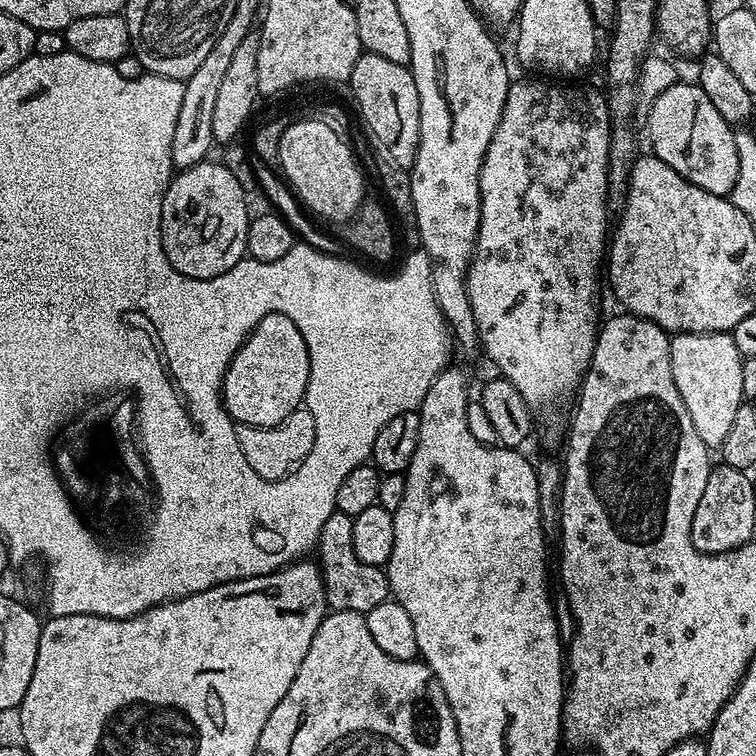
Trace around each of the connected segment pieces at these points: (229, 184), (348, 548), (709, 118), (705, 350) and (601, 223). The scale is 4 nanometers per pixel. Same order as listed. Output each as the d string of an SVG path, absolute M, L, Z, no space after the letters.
M221 162L177 171L162 198L160 233L166 258L182 274L205 280L226 274L248 250L248 200L234 174Z
M335 511L322 522L318 541L318 563L320 577L324 580L326 602L334 612L350 610L351 612L369 612L383 600L389 599L388 574L381 566L370 566L354 554L354 526L352 517Z
M677 81L660 93L647 110L651 153L700 189L719 196L731 195L738 178L735 131L715 109L700 85Z
M682 332L673 335L671 341L670 370L674 374L674 386L678 386L682 402L686 402L686 414L690 414L690 422L694 422L694 430L698 430L698 438L702 438L704 445L710 450L719 449L726 442L730 425L746 400L742 390L742 366L745 357L740 355L734 338L726 332Z
M532 78L536 80L520 80L509 83L508 94L506 96L506 106L502 112L502 118L498 124L498 130L494 132L494 138L490 140L490 146L486 150L486 158L482 162L482 170L480 171L480 225L478 226L478 234L476 235L476 250L472 253L472 265L468 267L468 297L470 298L470 306L474 314L474 322L476 323L476 335L478 337L479 347L484 347L486 355L492 359L492 364L497 368L499 375L505 380L514 382L514 387L518 390L518 394L522 394L522 398L526 398L526 406L537 417L544 419L544 440L548 444L561 443L562 433L565 431L566 416L563 412L569 411L570 405L573 403L574 397L577 395L578 389L583 381L584 373L588 371L592 355L594 354L594 346L596 345L596 334L600 330L602 323L602 315L600 316L600 308L596 305L596 299L600 296L600 280L602 284L602 265L606 260L606 245L610 240L610 222L608 226L608 215L610 209L608 206L608 151L610 150L610 141L612 141L612 119L608 113L608 97L603 91L600 92L596 88L563 88L563 83L549 82L544 78Z

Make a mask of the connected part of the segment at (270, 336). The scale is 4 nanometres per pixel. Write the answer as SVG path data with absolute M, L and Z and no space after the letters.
M281 312L268 314L258 322L224 373L221 400L235 423L272 428L303 405L309 372L309 348L298 326Z

